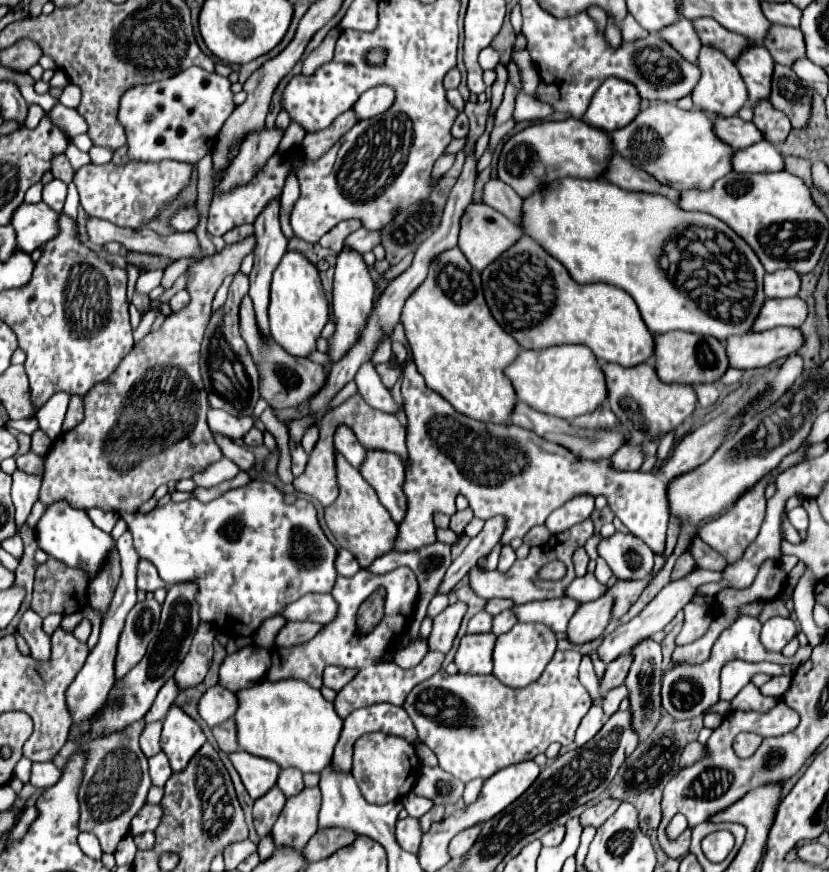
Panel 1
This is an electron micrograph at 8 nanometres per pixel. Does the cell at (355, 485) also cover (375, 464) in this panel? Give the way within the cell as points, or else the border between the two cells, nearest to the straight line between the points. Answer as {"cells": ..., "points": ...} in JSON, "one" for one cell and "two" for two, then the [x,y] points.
{"cells":"two","points":[[360,470],[362,477],[374,489],[380,503],[387,509],[389,516],[392,516],[392,519],[399,524]]}

